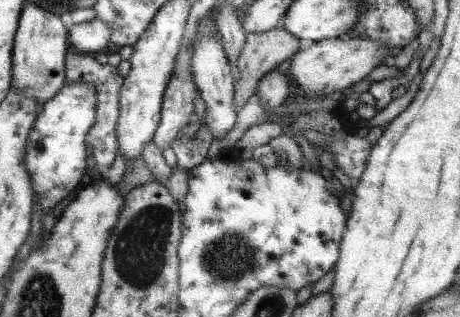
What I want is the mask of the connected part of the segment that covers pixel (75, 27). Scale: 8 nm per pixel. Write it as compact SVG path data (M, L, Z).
M93 18L85 23L66 23L69 49L77 53L99 53L105 51L110 31L103 21Z

